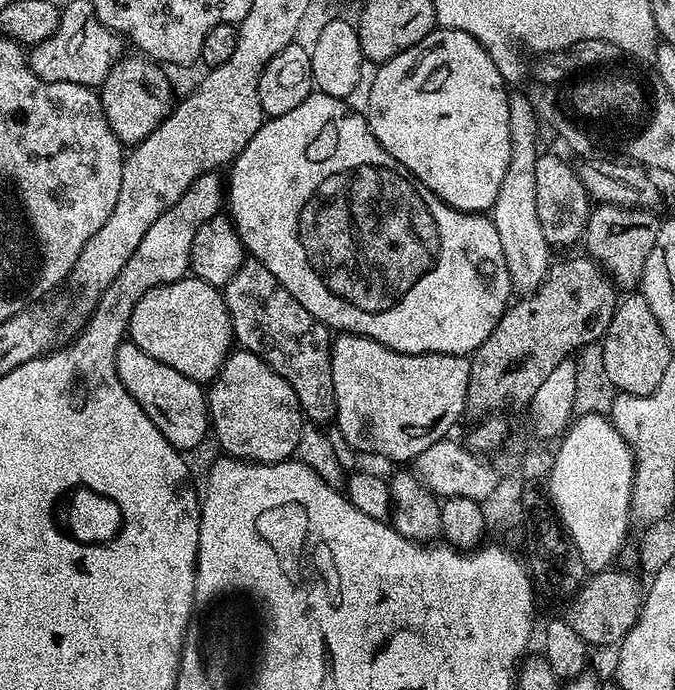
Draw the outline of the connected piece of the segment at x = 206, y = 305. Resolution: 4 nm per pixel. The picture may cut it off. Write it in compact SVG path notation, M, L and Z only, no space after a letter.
M191 274L142 294L130 314L126 336L158 362L174 366L178 374L186 374L186 378L197 380L202 386L216 379L234 348L232 323L223 291Z

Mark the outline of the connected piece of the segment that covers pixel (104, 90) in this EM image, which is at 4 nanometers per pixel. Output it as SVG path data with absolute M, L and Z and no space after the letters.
M125 55L121 58L98 89L102 110L106 114L106 122L110 130L114 130L121 144L125 146L141 144L174 107L172 84L164 73L167 71L159 63L143 55L132 55L136 56Z

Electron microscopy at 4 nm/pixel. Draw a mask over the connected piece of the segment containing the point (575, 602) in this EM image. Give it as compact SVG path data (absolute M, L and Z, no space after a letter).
M605 570L589 575L570 601L570 609L564 614L569 626L581 636L588 646L593 644L619 645L634 622L640 617L642 584L628 572Z

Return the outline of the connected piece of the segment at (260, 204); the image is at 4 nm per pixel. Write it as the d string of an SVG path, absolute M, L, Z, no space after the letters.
M313 91L302 103L294 106L281 116L265 119L264 124L246 142L246 150L236 155L226 172L226 212L235 224L240 240L247 255L256 259L274 274L278 283L286 288L302 304L318 322L325 324L329 330L340 334L365 336L374 342L382 342L390 350L398 350L402 354L454 354L468 356L475 352L486 338L498 326L502 314L507 310L514 296L512 279L506 266L506 258L502 250L502 242L498 242L498 230L487 215L479 212L459 212L438 199L418 178L414 178L405 170L374 138L367 119L360 116L338 97L330 97L319 91Z

